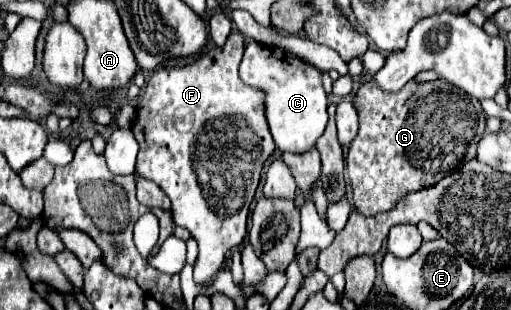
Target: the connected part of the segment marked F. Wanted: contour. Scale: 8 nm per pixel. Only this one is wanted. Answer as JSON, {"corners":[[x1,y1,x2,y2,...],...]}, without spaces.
{"corners":[[234,30,224,48,204,50,200,58,190,66,156,70,150,76,144,94,138,96,136,104,136,134,144,134,144,144,140,142,136,172,156,182,166,192,172,202,176,226,190,230,192,238,196,238,200,250,196,258,196,284,200,286,218,274,226,254,244,240,246,218,260,182,260,172,276,148,266,124,264,92,242,84,238,76,244,46,242,38,244,36]]}

